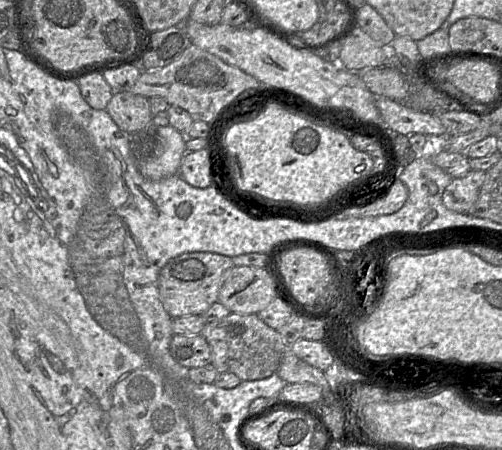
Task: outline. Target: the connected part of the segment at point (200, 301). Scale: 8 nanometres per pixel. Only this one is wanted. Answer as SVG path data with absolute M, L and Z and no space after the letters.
M191 252L173 257L161 268L157 279L165 311L172 318L201 315L217 301L219 290L233 266L231 257L213 252Z

